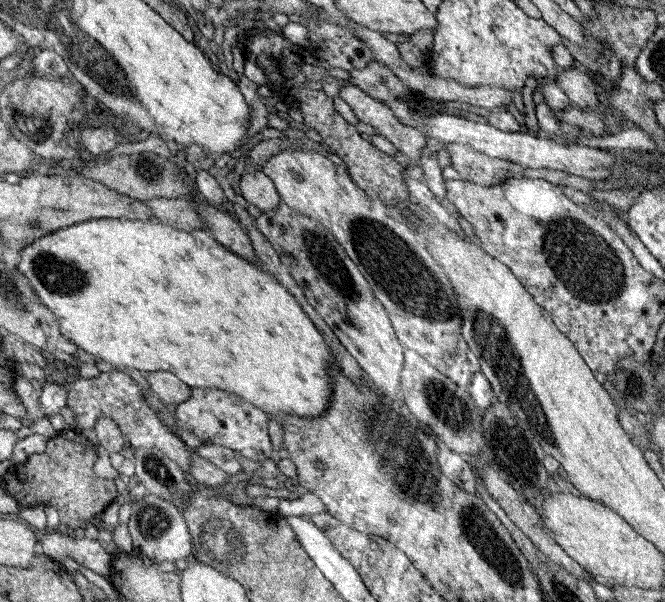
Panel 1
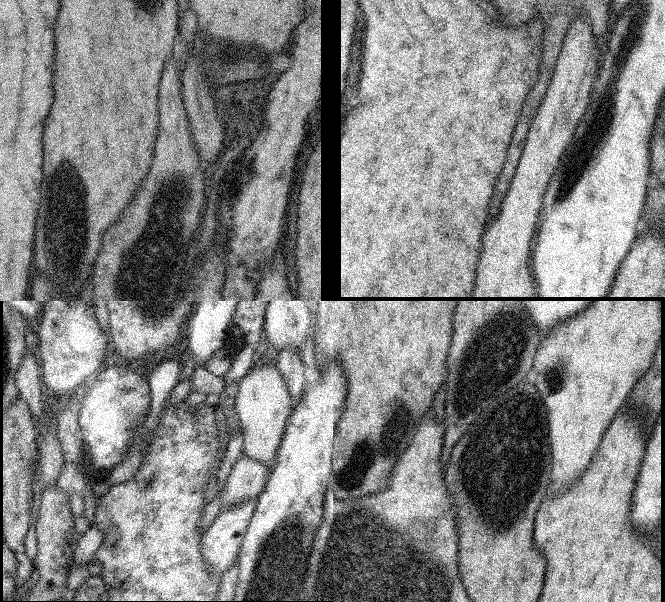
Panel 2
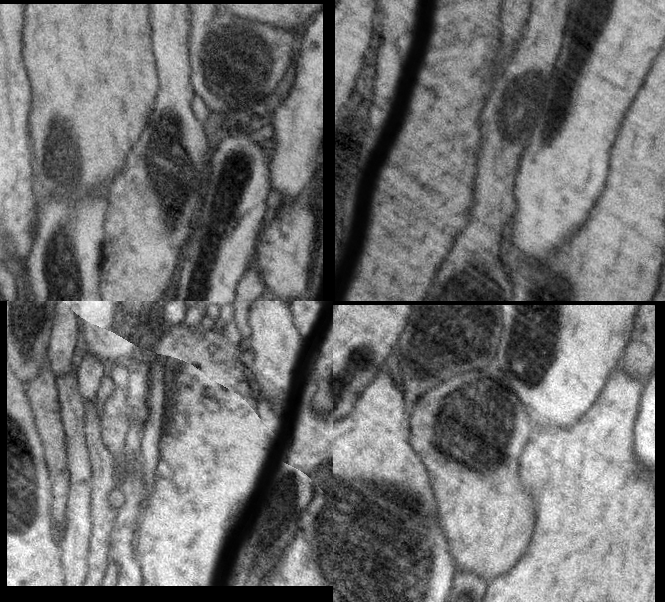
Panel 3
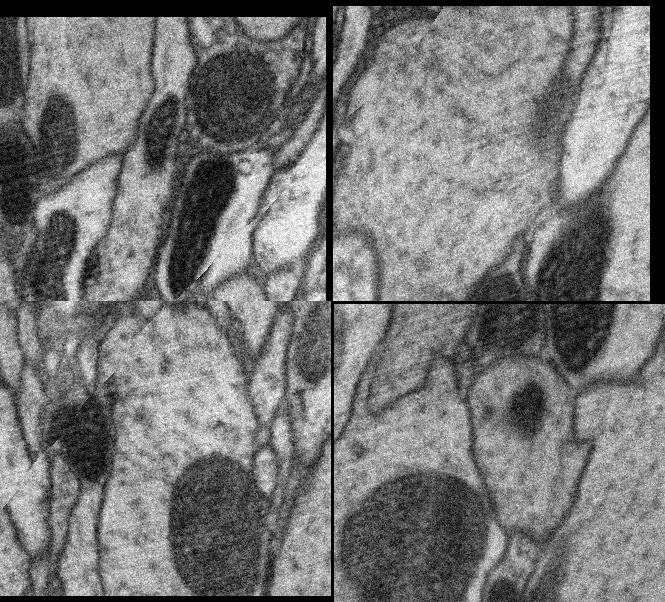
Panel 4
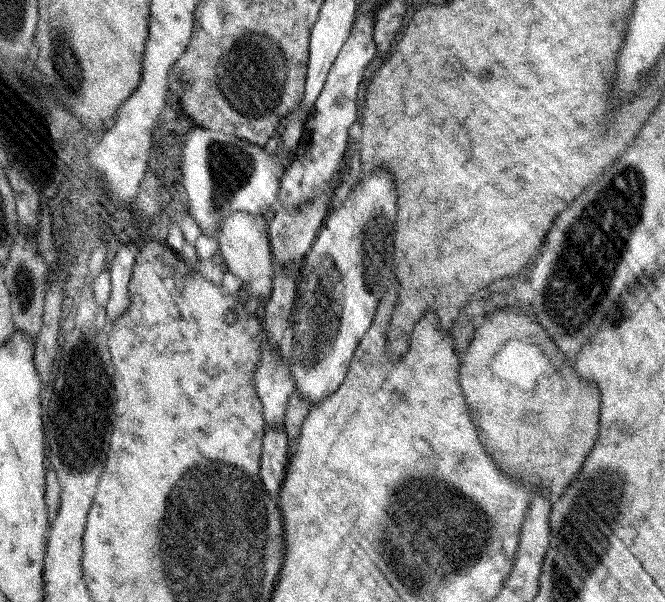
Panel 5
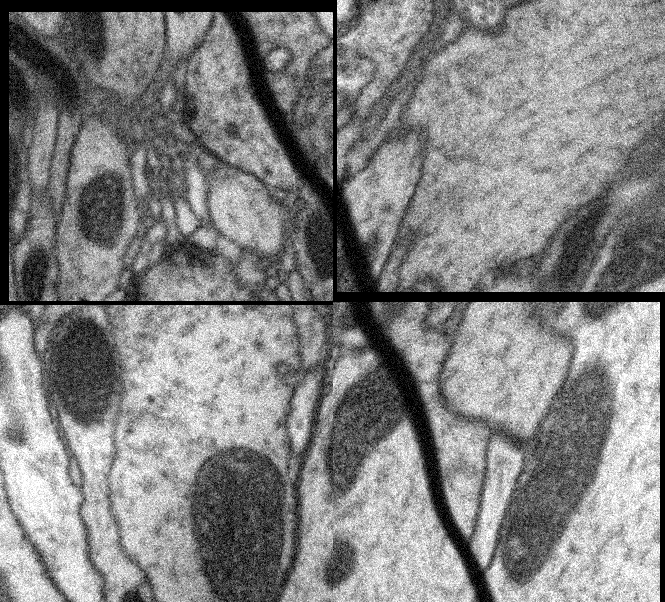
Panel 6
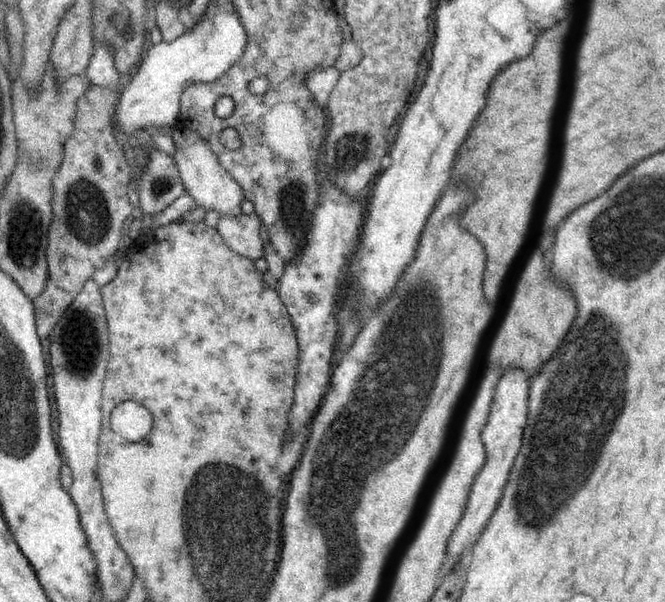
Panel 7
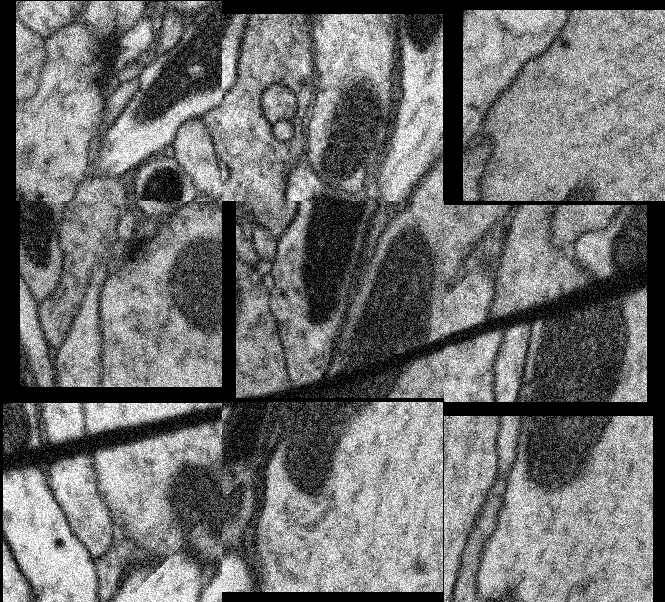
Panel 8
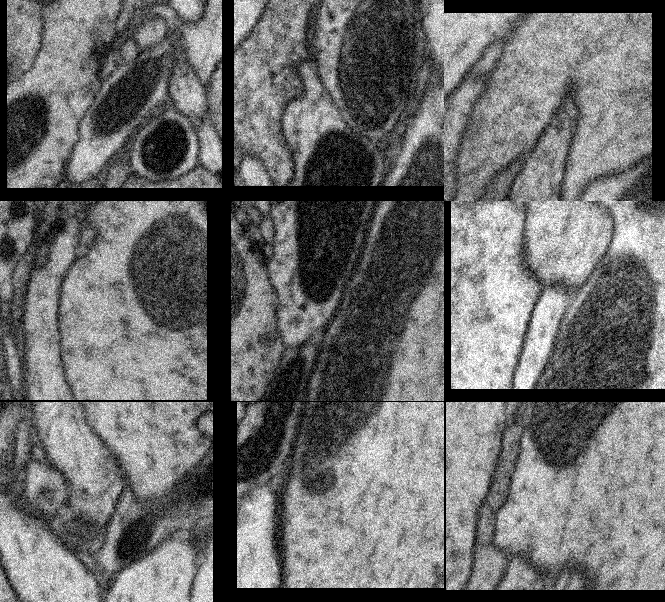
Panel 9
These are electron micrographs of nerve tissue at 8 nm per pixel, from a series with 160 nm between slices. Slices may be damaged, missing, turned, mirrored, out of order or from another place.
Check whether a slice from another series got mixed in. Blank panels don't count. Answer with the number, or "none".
1

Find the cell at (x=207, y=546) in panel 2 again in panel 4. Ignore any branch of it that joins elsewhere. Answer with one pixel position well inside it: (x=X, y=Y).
(x=266, y=472)

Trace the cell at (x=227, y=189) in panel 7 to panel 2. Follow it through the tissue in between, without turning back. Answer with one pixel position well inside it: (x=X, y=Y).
(x=265, y=404)

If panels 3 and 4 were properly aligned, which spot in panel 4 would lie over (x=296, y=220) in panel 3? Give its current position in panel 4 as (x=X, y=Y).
(x=291, y=221)

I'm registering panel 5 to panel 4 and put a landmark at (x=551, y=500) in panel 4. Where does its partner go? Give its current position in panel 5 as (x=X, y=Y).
(x=568, y=505)

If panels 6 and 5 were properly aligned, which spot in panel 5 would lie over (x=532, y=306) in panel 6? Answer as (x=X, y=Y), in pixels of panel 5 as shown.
(x=553, y=298)

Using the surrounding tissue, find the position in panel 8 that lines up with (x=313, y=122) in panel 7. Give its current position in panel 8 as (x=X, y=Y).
(x=296, y=150)

